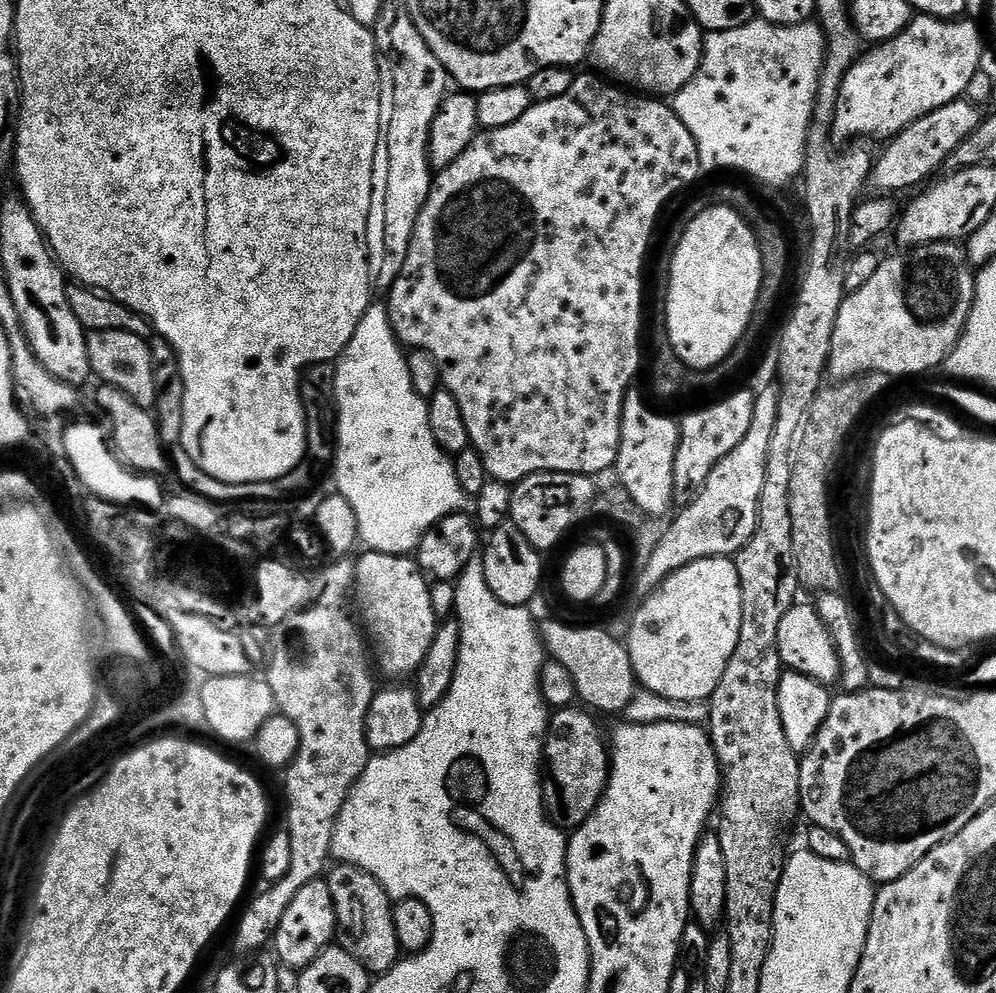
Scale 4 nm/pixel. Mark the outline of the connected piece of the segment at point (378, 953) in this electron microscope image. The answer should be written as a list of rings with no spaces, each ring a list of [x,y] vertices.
[[[337,863],[335,867],[327,873],[326,881],[336,911],[335,935],[338,937],[339,947],[345,948],[368,973],[389,972],[401,959],[402,949],[398,934],[394,934],[394,904],[388,891],[358,866]]]

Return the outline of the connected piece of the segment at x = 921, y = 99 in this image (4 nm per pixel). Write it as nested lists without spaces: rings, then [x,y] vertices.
[[[917,15],[905,32],[865,51],[857,59],[855,71],[844,78],[830,132],[845,142],[864,138],[860,136],[873,136],[876,140],[888,142],[906,131],[916,120],[959,101],[980,68],[980,32],[975,22],[968,19],[935,20],[932,16]]]

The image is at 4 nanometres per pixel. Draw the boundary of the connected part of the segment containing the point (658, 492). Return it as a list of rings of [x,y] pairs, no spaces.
[[[636,390],[629,391],[624,397],[624,409],[620,419],[620,449],[614,472],[620,475],[619,487],[628,491],[630,498],[634,498],[645,517],[664,516],[668,511],[673,511],[672,471],[679,441],[679,423],[652,408],[647,408]]]

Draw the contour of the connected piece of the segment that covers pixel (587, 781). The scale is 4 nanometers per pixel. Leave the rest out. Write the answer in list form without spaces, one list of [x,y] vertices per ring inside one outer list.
[[[580,706],[553,711],[548,722],[548,734],[544,737],[544,810],[549,820],[559,822],[568,830],[575,830],[588,821],[588,816],[604,797],[604,788],[608,784],[610,748],[606,743],[606,732],[600,729],[595,718],[591,711]]]

